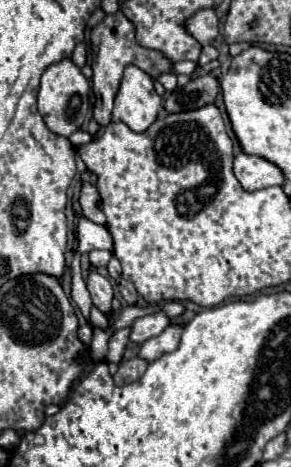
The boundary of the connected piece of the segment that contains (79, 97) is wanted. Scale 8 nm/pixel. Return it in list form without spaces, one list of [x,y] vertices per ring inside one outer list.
[[[69,58],[49,66],[43,72],[41,88],[39,88],[39,112],[47,128],[57,136],[69,138],[73,132],[77,132],[83,126],[89,114],[89,82]]]

